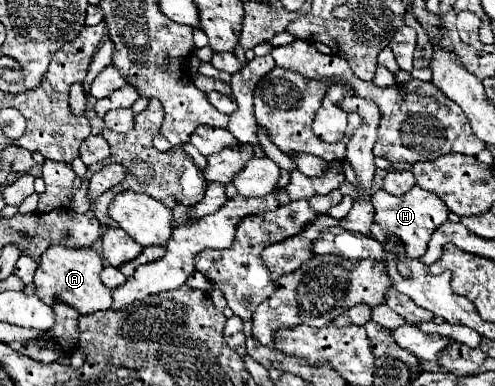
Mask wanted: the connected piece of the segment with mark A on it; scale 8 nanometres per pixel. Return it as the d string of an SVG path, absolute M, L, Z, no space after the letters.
M51 246L43 256L41 264L35 272L33 284L35 284L35 296L43 300L47 306L53 306L57 300L73 306L81 316L93 314L97 310L109 310L111 290L103 286L101 282L101 258L93 248L63 248L63 246Z

